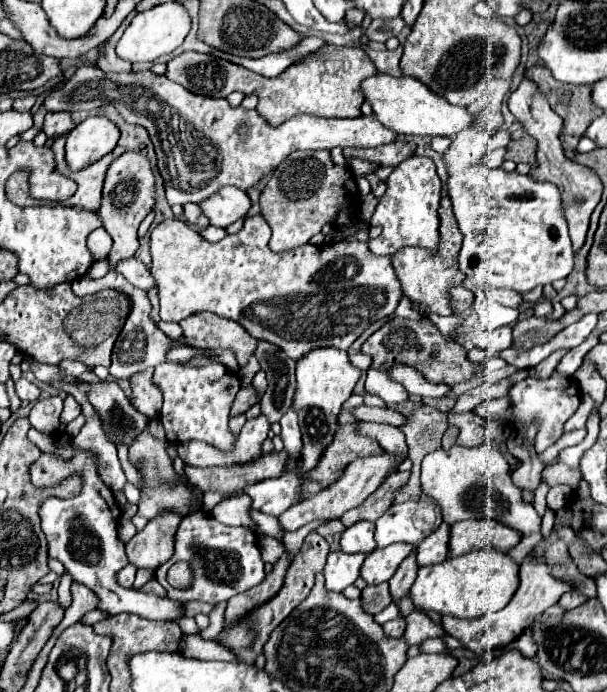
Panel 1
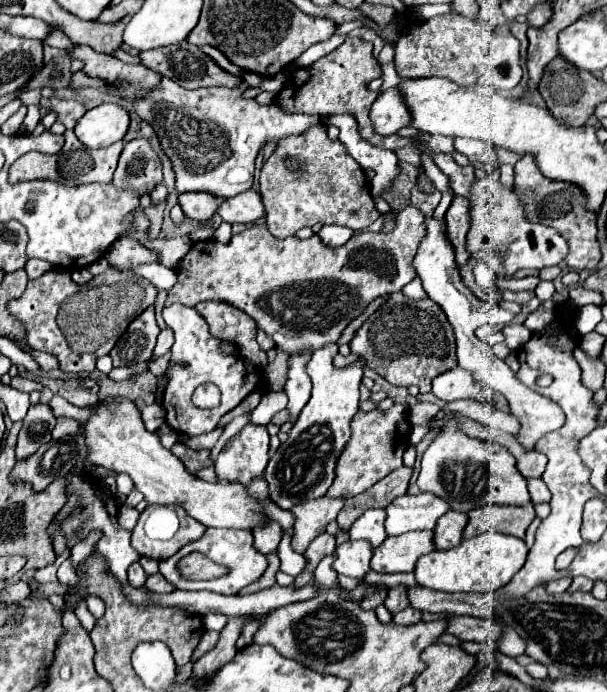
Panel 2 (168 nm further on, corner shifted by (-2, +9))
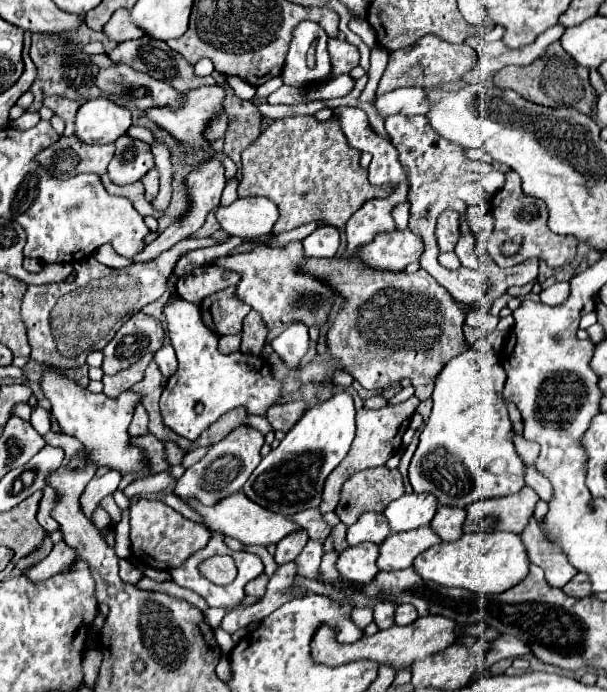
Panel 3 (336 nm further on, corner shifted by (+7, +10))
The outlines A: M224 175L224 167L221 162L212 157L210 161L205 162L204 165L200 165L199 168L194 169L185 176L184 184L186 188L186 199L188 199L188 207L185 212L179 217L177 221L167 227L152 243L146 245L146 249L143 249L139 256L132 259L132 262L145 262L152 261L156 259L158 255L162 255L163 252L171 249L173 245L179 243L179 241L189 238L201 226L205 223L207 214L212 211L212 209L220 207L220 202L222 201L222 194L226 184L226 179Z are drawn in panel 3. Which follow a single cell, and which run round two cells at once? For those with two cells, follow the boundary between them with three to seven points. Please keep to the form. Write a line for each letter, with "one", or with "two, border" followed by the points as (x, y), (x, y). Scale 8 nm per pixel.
A: one

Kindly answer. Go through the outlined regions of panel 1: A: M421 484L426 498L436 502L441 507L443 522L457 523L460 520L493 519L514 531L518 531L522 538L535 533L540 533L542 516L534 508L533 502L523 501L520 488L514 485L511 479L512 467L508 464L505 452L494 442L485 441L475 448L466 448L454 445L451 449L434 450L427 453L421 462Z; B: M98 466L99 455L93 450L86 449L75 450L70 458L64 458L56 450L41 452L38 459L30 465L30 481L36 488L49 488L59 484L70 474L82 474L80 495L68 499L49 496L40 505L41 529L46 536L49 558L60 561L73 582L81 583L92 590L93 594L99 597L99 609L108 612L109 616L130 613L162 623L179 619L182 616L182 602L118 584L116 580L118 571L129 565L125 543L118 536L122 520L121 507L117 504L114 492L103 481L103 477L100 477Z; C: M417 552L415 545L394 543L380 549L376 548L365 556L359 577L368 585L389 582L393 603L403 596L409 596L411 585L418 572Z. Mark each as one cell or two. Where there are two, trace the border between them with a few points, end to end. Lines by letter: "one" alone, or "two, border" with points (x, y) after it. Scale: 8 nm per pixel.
A: one
B: one
C: two, border (415, 550), (402, 561), (389, 578), (389, 581)

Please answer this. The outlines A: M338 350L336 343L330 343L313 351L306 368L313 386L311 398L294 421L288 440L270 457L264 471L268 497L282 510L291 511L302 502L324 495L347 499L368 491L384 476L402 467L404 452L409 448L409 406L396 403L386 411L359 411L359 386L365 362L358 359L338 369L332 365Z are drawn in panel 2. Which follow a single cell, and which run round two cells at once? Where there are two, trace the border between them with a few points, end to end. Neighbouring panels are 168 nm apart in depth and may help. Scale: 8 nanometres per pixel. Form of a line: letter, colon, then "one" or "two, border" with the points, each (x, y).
A: two, border (358, 410), (350, 422), (351, 435), (339, 455), (335, 475), (327, 488), (327, 494)

